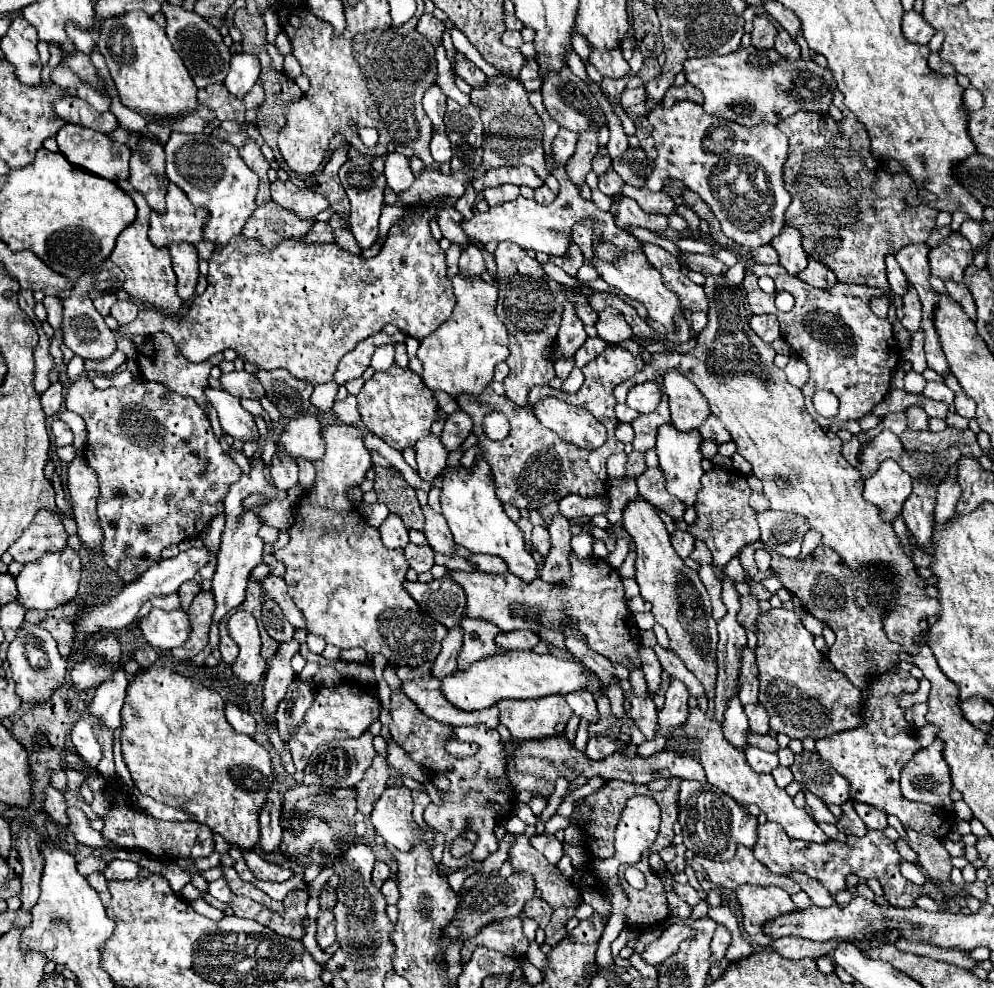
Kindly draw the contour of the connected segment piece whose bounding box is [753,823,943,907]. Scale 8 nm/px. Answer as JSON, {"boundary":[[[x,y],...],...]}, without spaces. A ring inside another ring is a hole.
{"boundary":[[[765,823],[765,825],[759,825],[759,839],[753,853],[771,873],[777,873],[777,875],[787,875],[791,871],[807,873],[809,877],[821,881],[829,893],[843,891],[847,887],[845,877],[853,873],[863,881],[877,879],[885,891],[885,899],[895,907],[913,907],[913,901],[921,895],[929,895],[935,901],[943,899],[943,893],[933,883],[925,883],[923,887],[919,887],[901,875],[899,871],[901,855],[897,853],[895,843],[889,841],[881,831],[867,831],[865,837],[849,837],[847,843],[829,841],[825,845],[815,845],[815,843],[787,837],[781,825]]]}

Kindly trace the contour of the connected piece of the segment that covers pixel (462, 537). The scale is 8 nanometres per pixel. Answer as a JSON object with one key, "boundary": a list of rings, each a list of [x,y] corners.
{"boundary":[[[485,461],[473,465],[471,473],[465,473],[463,467],[451,469],[447,467],[443,475],[441,487],[441,509],[447,525],[453,533],[453,541],[463,545],[471,553],[487,553],[497,555],[505,561],[507,571],[519,577],[523,583],[531,583],[537,577],[537,563],[531,553],[525,549],[525,539],[519,527],[505,515],[501,501],[495,495],[495,485],[491,481],[491,469]]]}

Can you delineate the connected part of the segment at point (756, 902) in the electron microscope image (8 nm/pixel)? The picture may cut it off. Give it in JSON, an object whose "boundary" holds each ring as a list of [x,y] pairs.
{"boundary":[[[743,885],[735,893],[743,911],[743,927],[751,941],[757,943],[759,947],[769,947],[773,941],[763,933],[763,925],[767,921],[799,909],[791,901],[791,897],[779,887]]]}

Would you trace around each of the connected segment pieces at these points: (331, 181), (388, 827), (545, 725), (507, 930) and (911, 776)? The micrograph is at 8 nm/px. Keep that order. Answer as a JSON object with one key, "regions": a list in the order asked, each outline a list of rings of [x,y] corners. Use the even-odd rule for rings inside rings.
{"regions":[[[[337,149],[331,155],[331,161],[323,167],[323,171],[319,175],[313,177],[313,183],[311,183],[311,189],[321,193],[321,195],[325,195],[327,201],[329,201],[329,207],[333,209],[333,213],[341,215],[343,221],[349,219],[349,201],[347,201],[345,189],[339,183],[337,171],[345,161],[347,161],[345,149]]],[[[387,787],[383,795],[375,801],[371,823],[389,845],[403,853],[411,851],[413,845],[419,845],[419,841],[425,841],[429,849],[433,849],[435,847],[433,833],[423,831],[413,821],[411,811],[413,811],[411,789]]],[[[541,697],[531,701],[499,701],[501,723],[511,731],[517,743],[539,741],[543,737],[559,737],[573,715],[563,697]]],[[[521,917],[493,921],[493,925],[485,925],[485,929],[479,929],[475,937],[467,939],[461,949],[461,967],[469,963],[473,951],[481,945],[499,951],[511,959],[523,959],[529,947],[529,939],[521,929]]],[[[935,739],[929,747],[915,753],[901,773],[901,791],[909,801],[943,809],[953,807],[953,801],[949,799],[951,777],[949,765],[943,759],[943,741]]]]}

